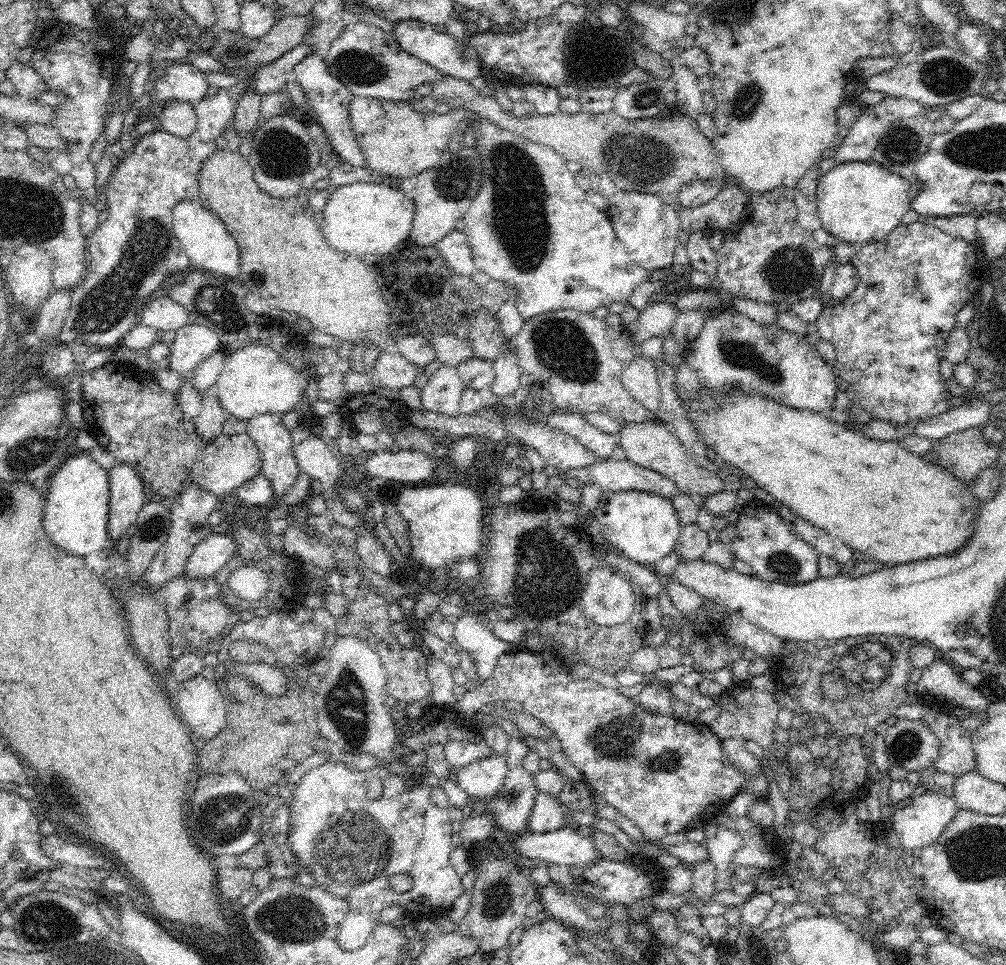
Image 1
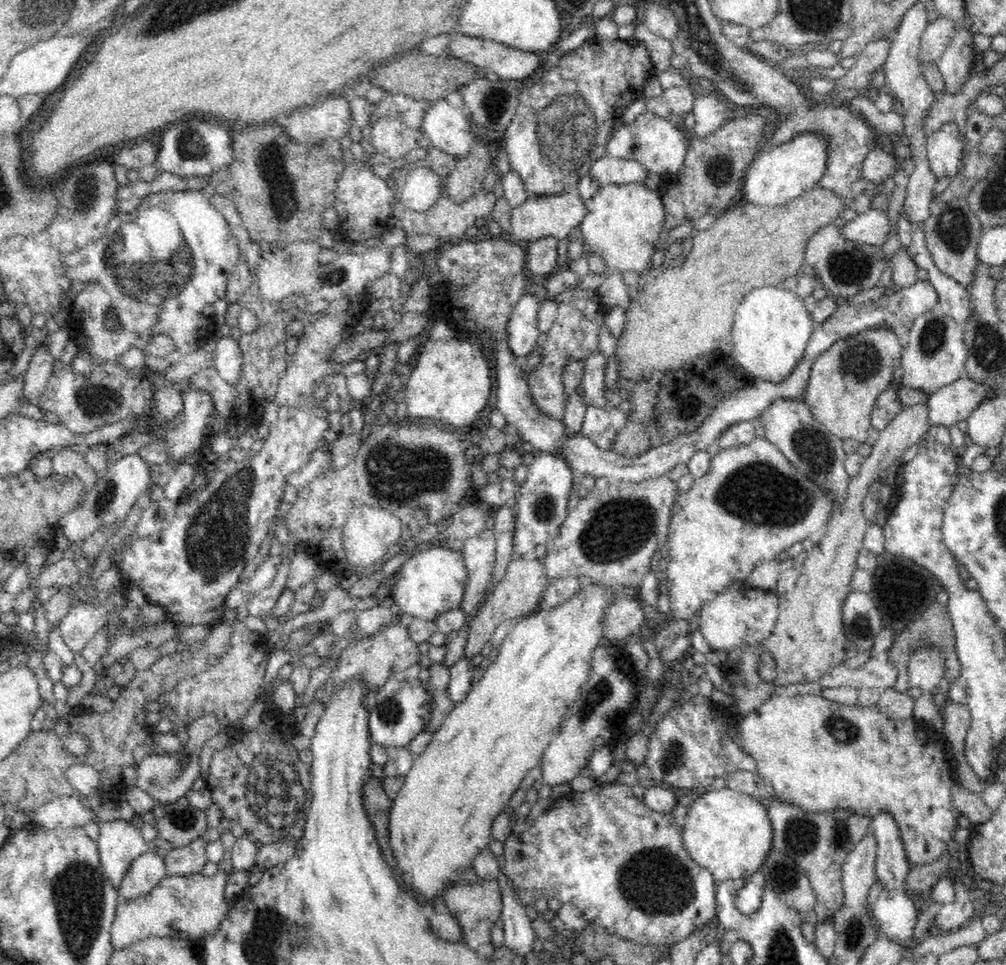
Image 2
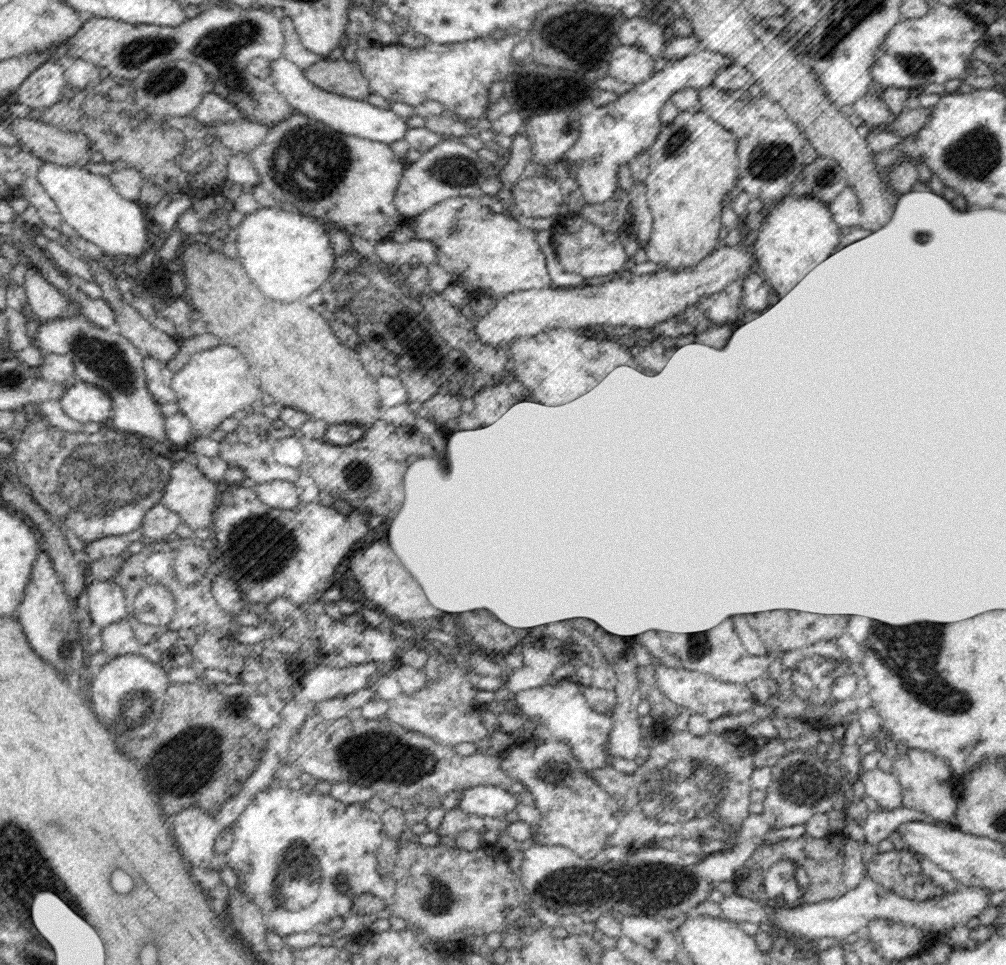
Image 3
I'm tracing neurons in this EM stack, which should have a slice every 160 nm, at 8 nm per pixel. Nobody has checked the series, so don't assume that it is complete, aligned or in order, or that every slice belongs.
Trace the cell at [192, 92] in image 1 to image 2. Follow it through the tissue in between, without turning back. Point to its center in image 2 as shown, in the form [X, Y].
[945, 149]

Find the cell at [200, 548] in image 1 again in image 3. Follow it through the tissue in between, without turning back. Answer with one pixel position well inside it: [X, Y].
[107, 605]

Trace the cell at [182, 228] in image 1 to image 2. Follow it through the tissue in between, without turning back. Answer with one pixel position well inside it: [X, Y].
[774, 177]

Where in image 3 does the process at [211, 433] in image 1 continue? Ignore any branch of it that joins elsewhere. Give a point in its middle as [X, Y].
[160, 378]

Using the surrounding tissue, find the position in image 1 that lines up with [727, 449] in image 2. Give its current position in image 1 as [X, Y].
[480, 255]

